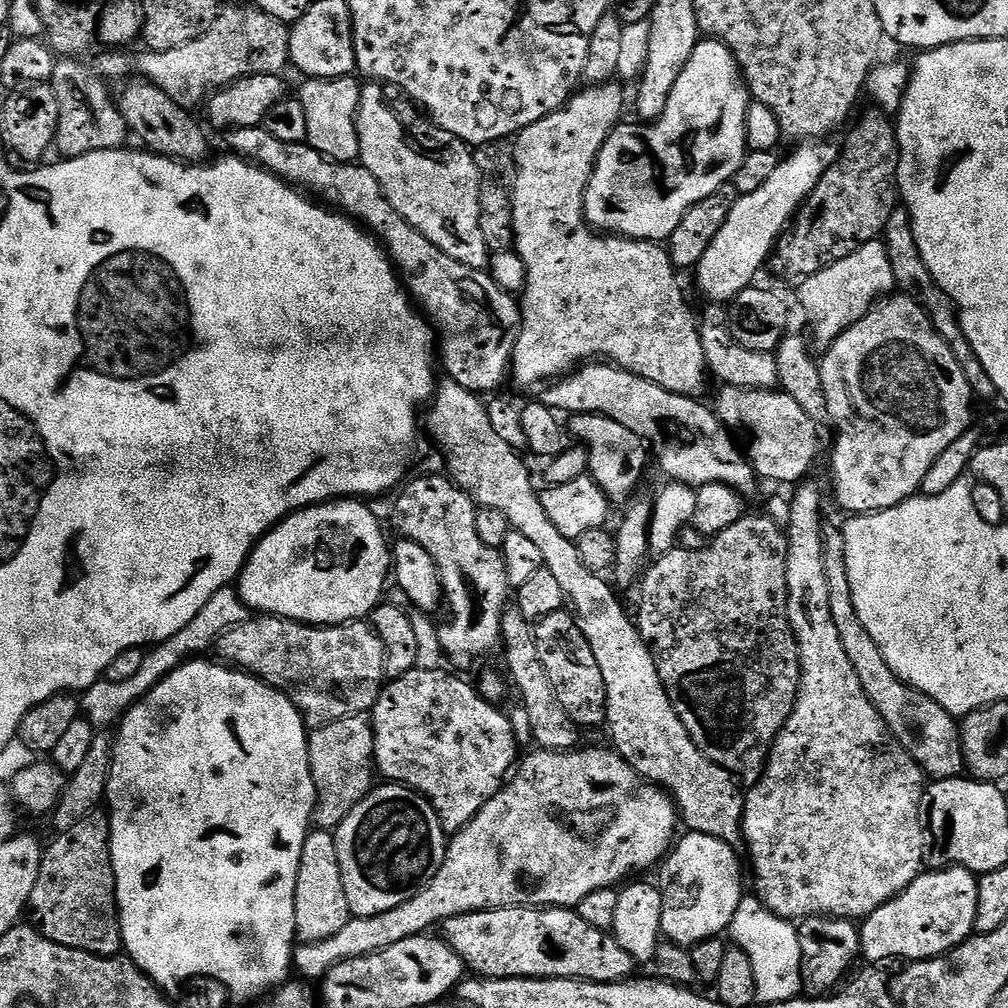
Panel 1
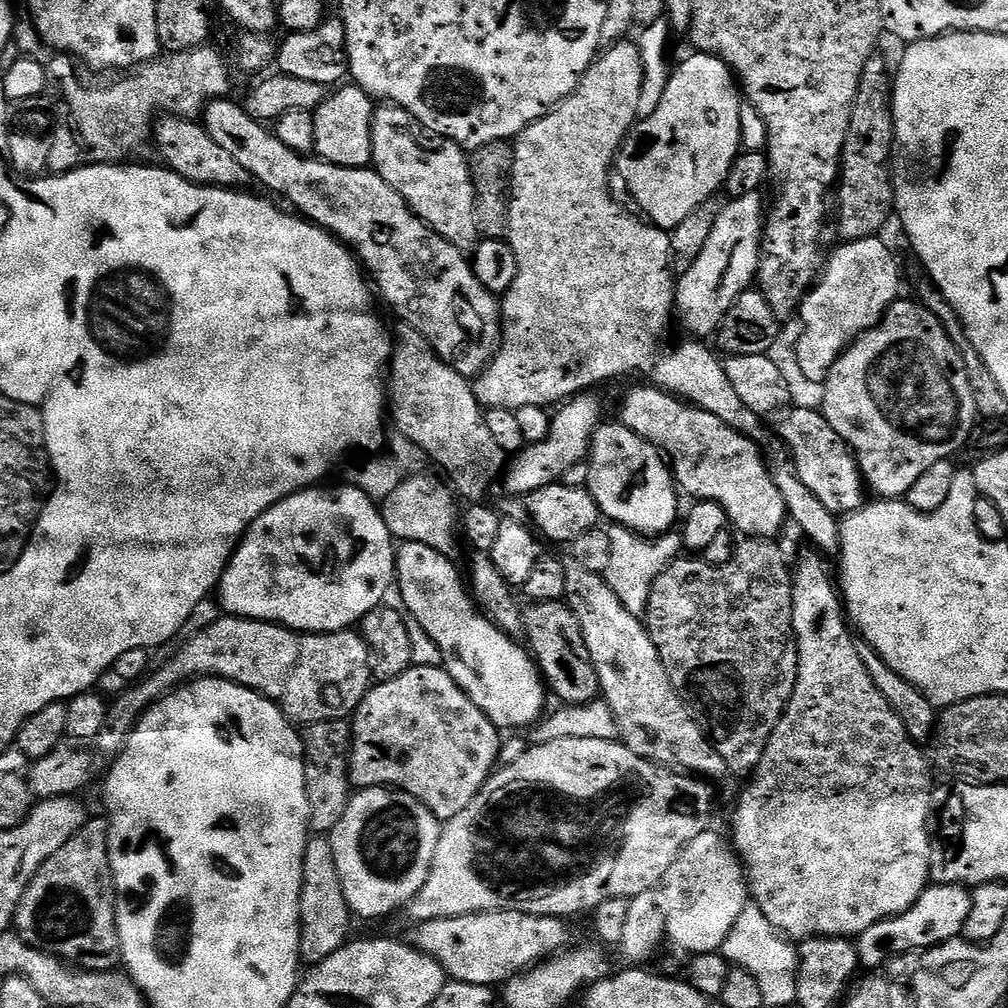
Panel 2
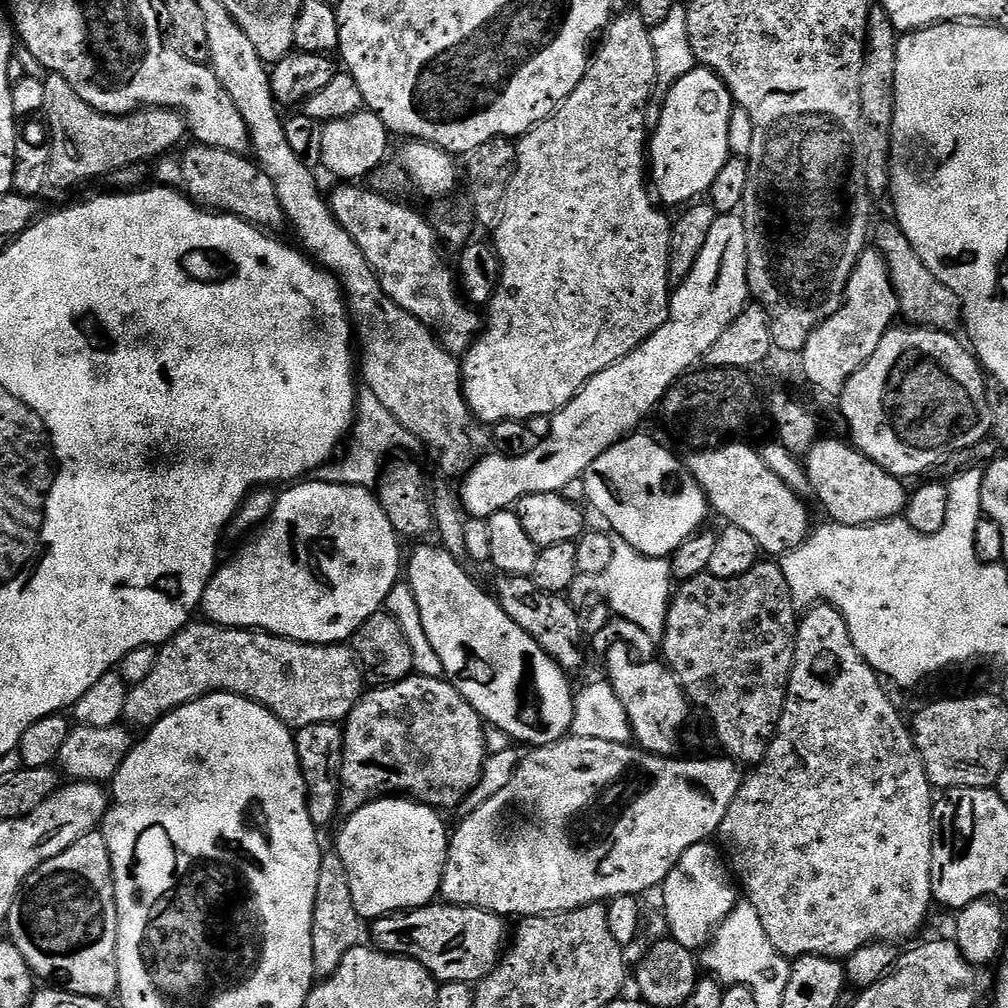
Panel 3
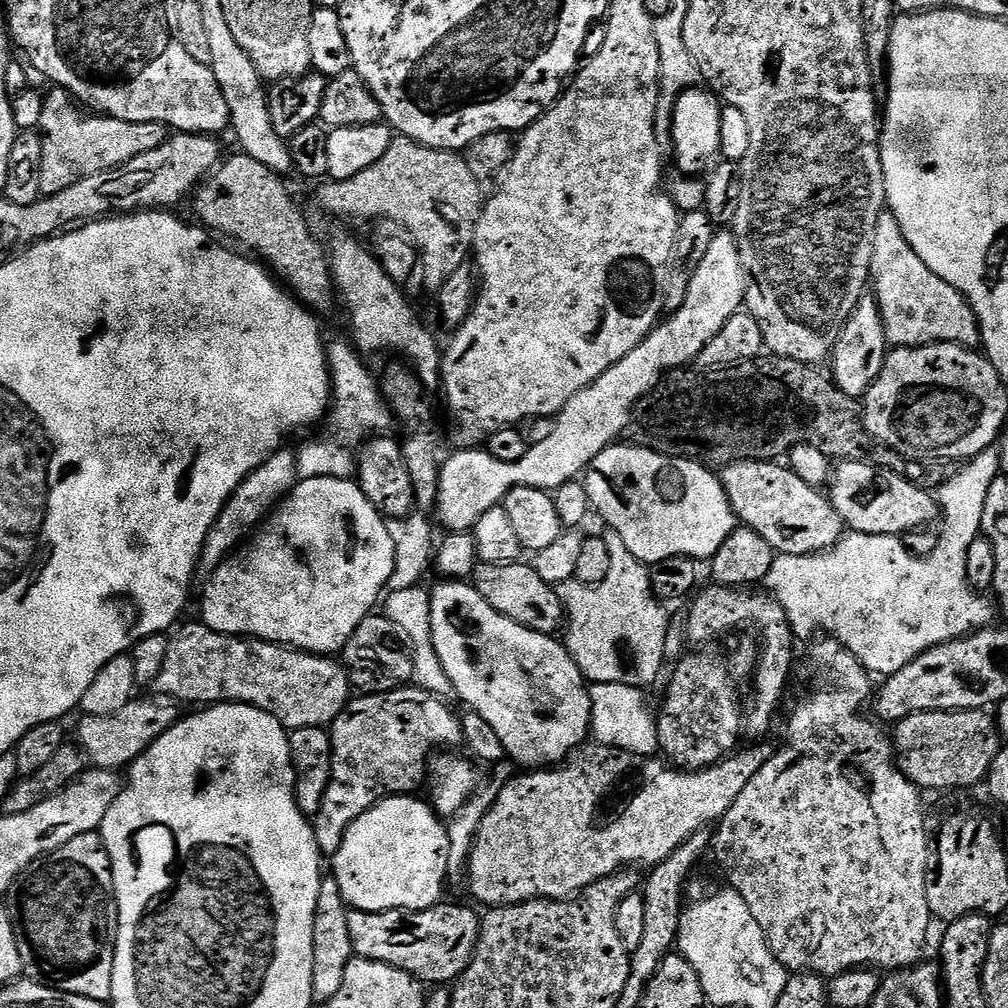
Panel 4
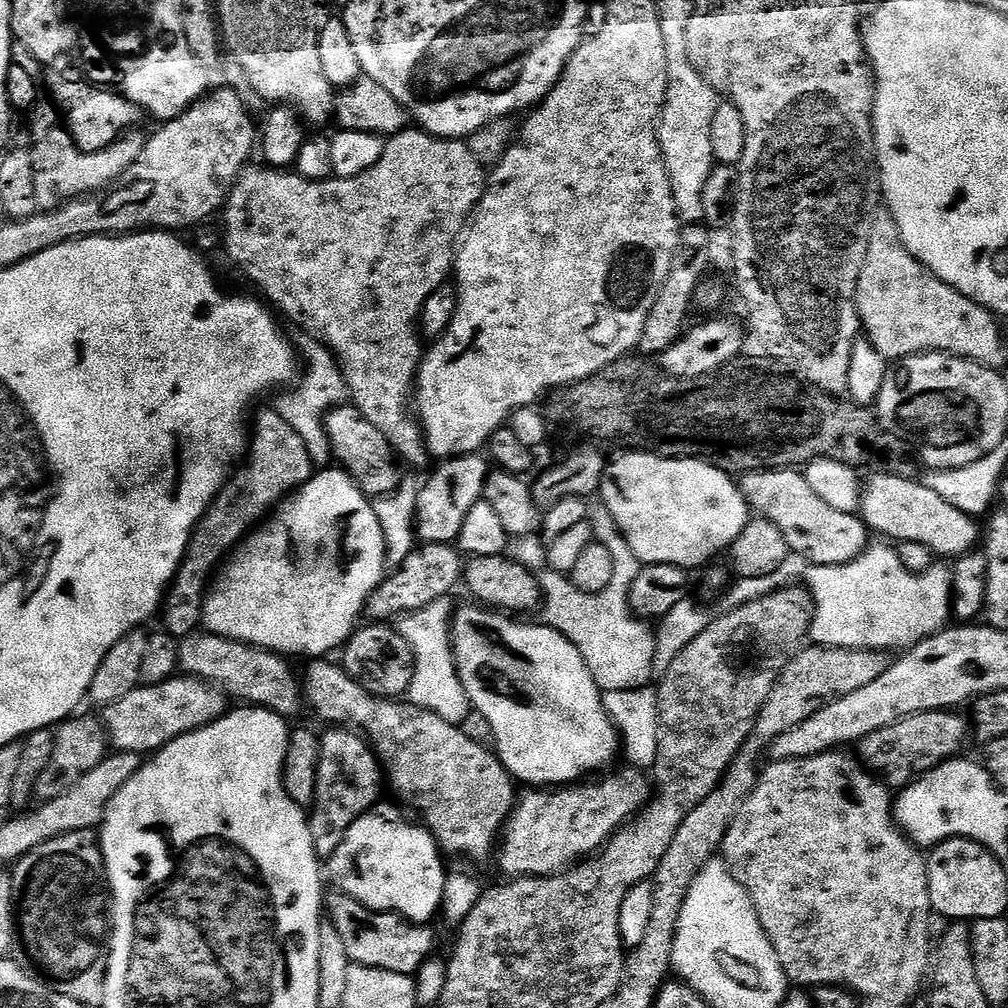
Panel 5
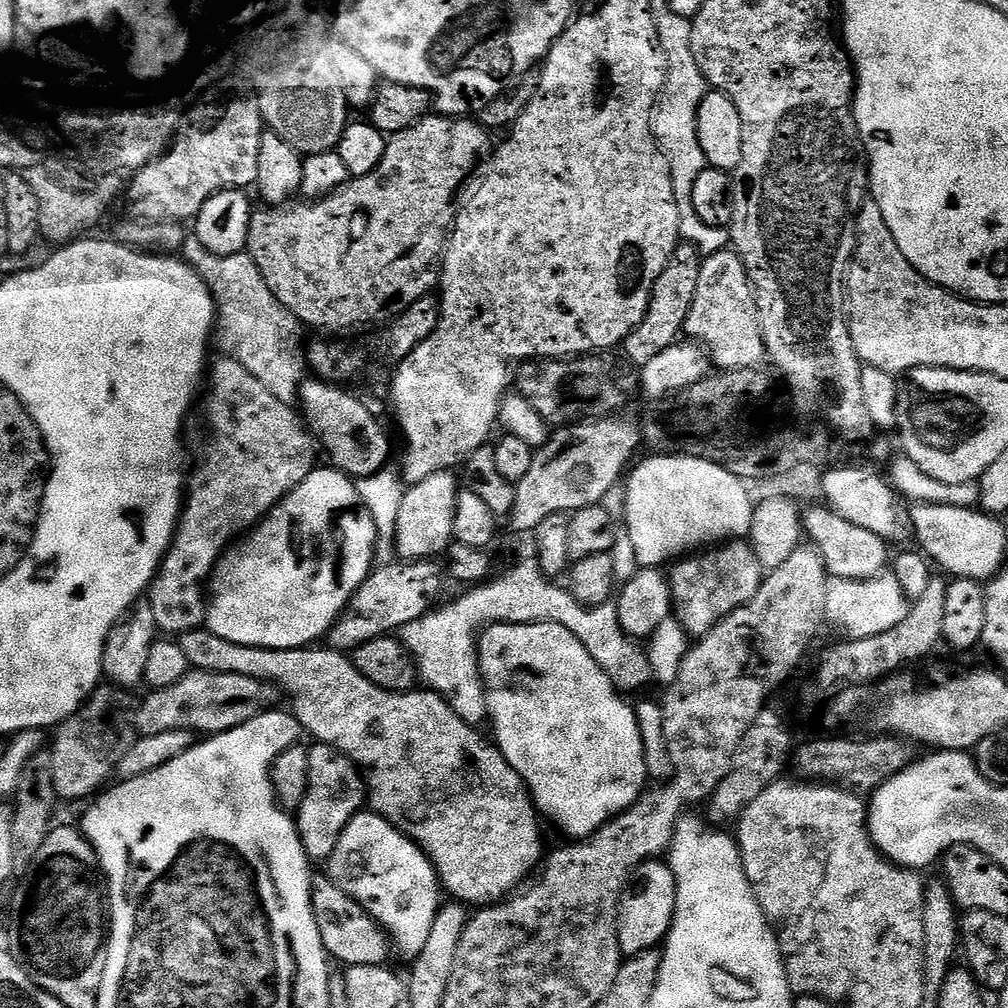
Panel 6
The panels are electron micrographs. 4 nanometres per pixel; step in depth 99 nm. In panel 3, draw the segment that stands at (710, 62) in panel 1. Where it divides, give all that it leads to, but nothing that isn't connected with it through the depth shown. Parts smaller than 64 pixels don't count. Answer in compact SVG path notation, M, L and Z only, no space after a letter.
M697 66L690 74L678 78L676 85L669 90L660 121L651 129L646 153L650 180L656 183L655 191L661 205L684 206L703 197L700 196L703 192L704 195L711 193L714 178L718 178L730 155L730 114L733 107L728 88L715 72L703 66Z

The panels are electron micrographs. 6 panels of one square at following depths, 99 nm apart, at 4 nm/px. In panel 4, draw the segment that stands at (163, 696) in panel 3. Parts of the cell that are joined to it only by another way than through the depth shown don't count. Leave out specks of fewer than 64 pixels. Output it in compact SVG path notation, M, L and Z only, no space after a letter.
M202 622L183 624L181 623L171 633L166 650L166 662L162 665L154 685L155 691L160 691L161 693L157 693L169 701L179 702L181 705L196 704L192 706L249 704L270 714L286 730L306 726L328 728L348 705L350 699L348 670L339 659L331 655L301 652L298 648L272 644L268 640L258 640L251 636L222 634L218 630L210 630L210 626Z

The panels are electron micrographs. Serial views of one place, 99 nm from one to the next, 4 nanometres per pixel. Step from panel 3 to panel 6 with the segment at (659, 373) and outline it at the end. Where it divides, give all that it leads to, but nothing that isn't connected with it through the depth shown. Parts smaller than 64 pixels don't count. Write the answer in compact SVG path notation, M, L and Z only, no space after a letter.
M439 472L426 482L411 485L402 498L402 506L398 509L398 530L396 531L396 551L401 561L431 560L447 553L454 537L454 510L456 509L455 475L452 472Z

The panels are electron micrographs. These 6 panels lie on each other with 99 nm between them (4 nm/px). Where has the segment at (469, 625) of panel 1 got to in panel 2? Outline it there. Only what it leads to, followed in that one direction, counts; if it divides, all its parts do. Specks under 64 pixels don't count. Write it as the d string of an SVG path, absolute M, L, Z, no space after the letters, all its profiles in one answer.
M421 474L407 476L382 502L384 521L390 534L405 544L421 544L438 550L438 554L452 558L458 540L457 497L451 487L439 475Z

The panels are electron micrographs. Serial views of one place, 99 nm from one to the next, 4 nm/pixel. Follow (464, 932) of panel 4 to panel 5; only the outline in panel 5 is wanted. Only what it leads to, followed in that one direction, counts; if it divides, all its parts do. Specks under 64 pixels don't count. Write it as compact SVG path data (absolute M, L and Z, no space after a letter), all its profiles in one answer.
M336 890L327 897L326 916L338 930L346 946L346 954L353 964L367 968L381 968L398 974L412 976L427 960L433 959L436 948L436 932L428 924L414 924L394 912L375 912L362 902Z

